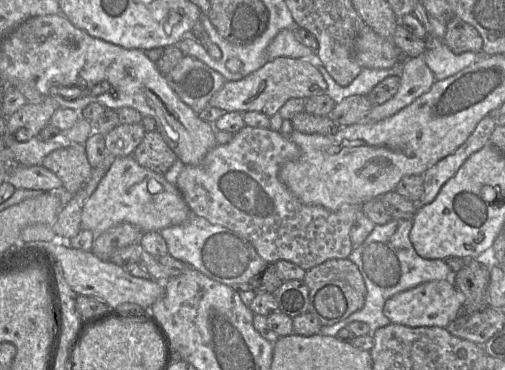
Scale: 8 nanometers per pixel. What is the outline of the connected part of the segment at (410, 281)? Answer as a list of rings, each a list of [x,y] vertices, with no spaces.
[[[392,219],[387,224],[375,225],[365,241],[352,249],[348,259],[358,266],[367,289],[364,306],[338,323],[322,326],[319,334],[335,337],[339,330],[353,321],[367,323],[370,333],[373,333],[377,329],[391,324],[391,321],[383,313],[383,307],[385,302],[395,294],[429,281],[453,281],[455,273],[444,260],[424,259],[416,253],[409,239],[412,225],[411,219]]]

